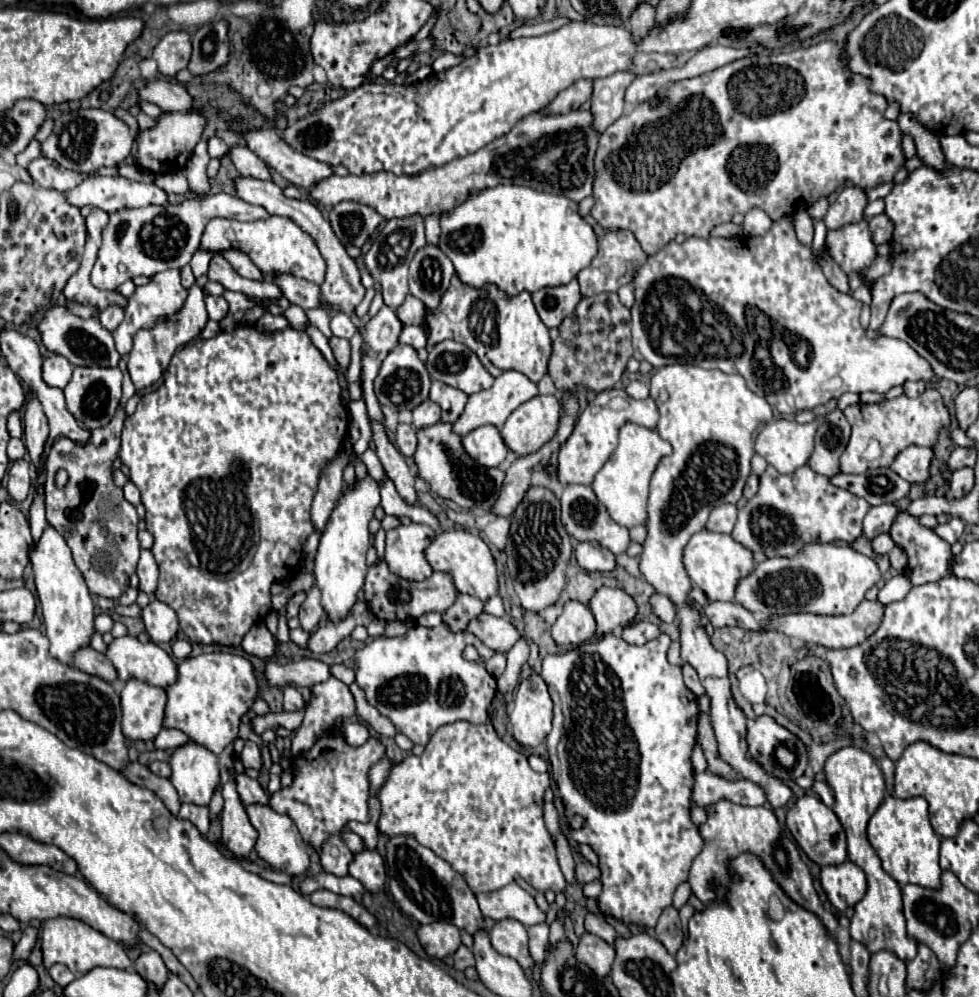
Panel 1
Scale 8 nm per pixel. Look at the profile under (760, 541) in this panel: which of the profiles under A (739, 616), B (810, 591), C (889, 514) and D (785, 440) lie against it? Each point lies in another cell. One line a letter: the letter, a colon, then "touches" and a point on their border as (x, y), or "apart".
A: apart
B: touches (800, 549)
C: touches (862, 520)
D: touches (783, 473)

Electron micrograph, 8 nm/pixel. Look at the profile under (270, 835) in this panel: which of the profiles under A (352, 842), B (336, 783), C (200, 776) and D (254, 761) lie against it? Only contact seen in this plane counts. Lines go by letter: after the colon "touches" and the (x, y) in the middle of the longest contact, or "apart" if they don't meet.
A: apart
B: touches (292, 821)
C: apart
D: apart

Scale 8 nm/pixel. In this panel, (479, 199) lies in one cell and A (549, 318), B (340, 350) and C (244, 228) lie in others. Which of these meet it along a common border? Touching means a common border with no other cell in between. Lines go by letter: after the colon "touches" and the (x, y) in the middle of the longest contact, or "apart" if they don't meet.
A: touches (554, 286)
B: apart
C: apart

